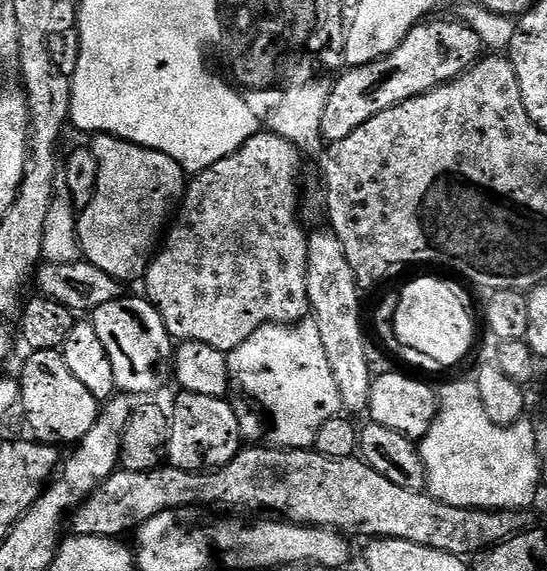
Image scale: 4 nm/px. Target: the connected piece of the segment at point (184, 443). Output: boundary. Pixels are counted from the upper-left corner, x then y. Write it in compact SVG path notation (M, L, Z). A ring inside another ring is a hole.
M190 391L178 394L178 396L173 403L173 411L171 407L169 420L168 466L178 467L184 471L217 471L220 467L226 467L243 449L243 432L238 408L236 406L233 408L228 398L203 397L203 393Z

